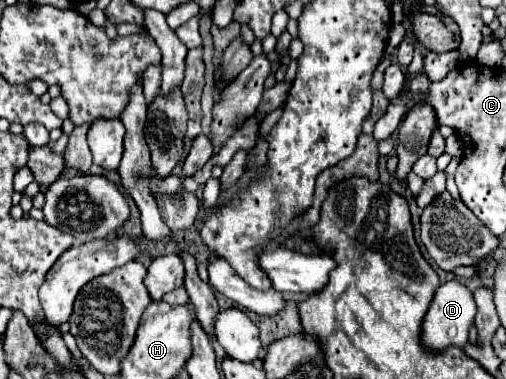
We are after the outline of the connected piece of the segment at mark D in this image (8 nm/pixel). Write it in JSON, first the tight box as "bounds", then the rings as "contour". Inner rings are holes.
{"bounds":[424,281,476,349],"contour":[[[448,281],[440,285],[436,297],[432,299],[432,307],[428,309],[428,317],[424,317],[424,341],[432,345],[432,349],[446,349],[448,345],[462,347],[468,343],[468,331],[474,325],[476,303],[472,291],[460,281]]]}

